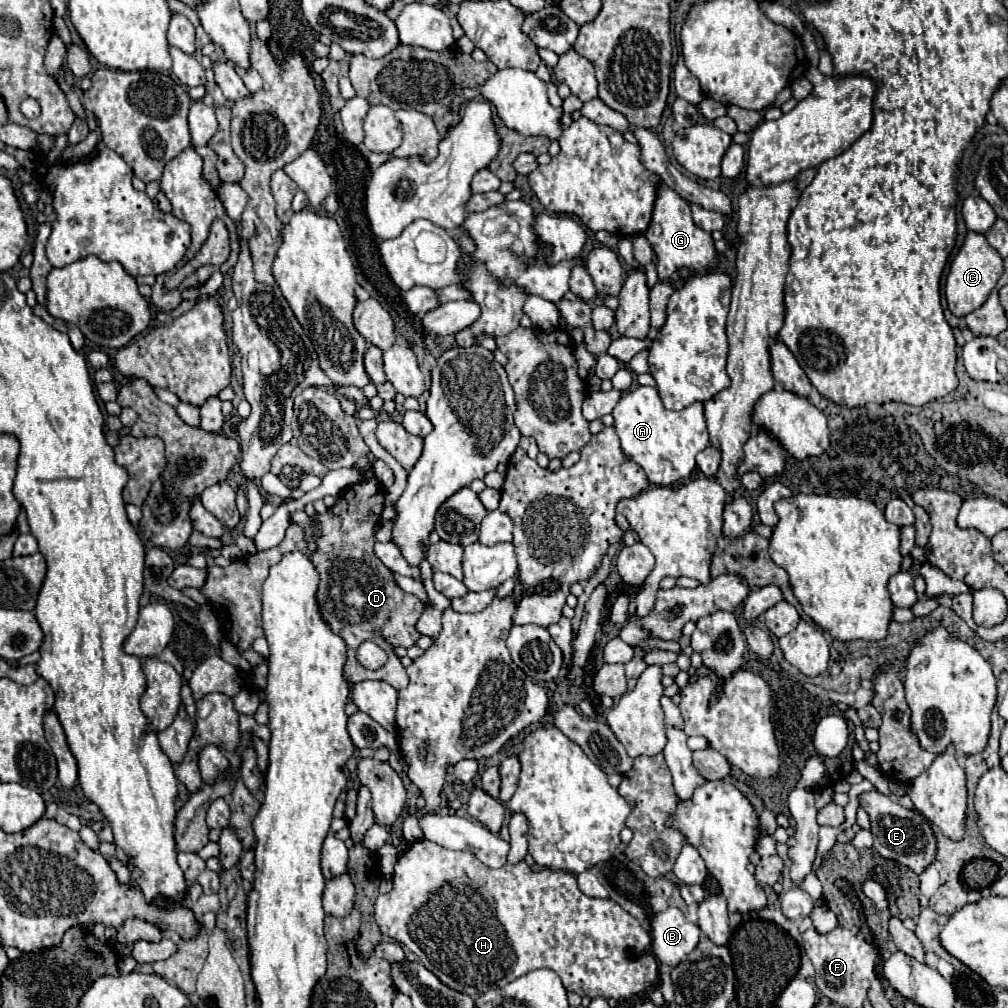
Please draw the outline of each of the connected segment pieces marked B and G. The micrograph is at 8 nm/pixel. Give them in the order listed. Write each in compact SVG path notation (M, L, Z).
M666 908L664 912L658 912L650 920L652 928L652 954L674 968L700 940L700 928L686 920L686 916L678 908Z
M662 182L658 186L652 220L644 236L658 256L658 278L660 280L668 280L670 274L678 268L692 268L696 274L706 274L712 266L718 264L712 236L694 224L688 202Z

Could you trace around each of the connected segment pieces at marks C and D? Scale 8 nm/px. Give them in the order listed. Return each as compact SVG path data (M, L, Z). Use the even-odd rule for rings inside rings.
M968 232L966 240L964 240L962 248L958 250L958 254L954 256L954 260L950 264L950 272L946 276L944 292L946 292L950 312L954 316L966 316L970 310L976 310L978 306L982 306L982 302L992 292L992 288L996 286L1002 272L1004 272L1002 256L988 244L986 236L980 232Z
M366 478L366 482L360 480L358 484L348 488L336 500L336 504L332 508L328 508L326 514L316 514L318 522L312 522L312 530L314 530L314 536L318 542L318 552L312 554L312 562L322 578L320 588L318 588L318 602L322 602L322 616L326 618L326 622L330 622L330 626L336 634L342 634L342 638L348 644L348 662L346 662L346 670L344 670L346 680L350 684L356 684L362 680L384 680L384 682L392 684L396 690L402 690L408 686L408 674L406 674L406 668L402 666L400 658L394 656L392 648L394 646L414 646L414 642L420 638L420 634L414 630L414 624L420 618L422 602L416 596L400 590L400 586L392 578L392 572L388 572L388 568L374 556L373 546L376 542L374 534L382 510L384 510L384 490L376 478ZM366 640L372 640L388 654L388 662L378 670L366 670L356 658L358 646Z

